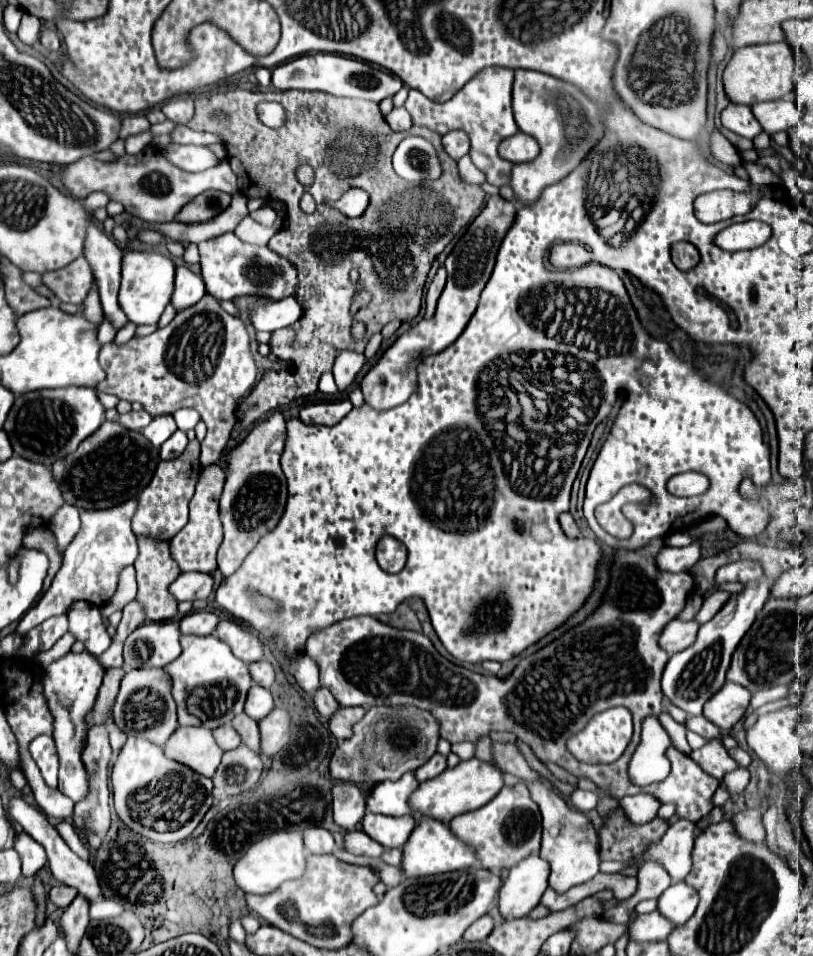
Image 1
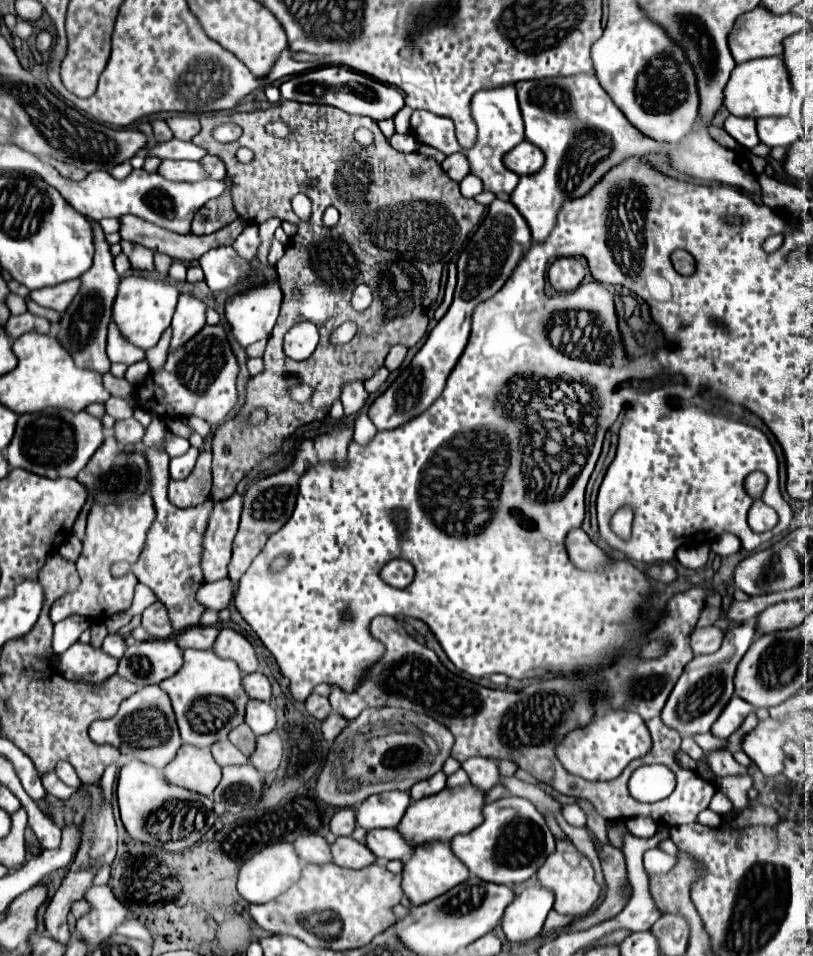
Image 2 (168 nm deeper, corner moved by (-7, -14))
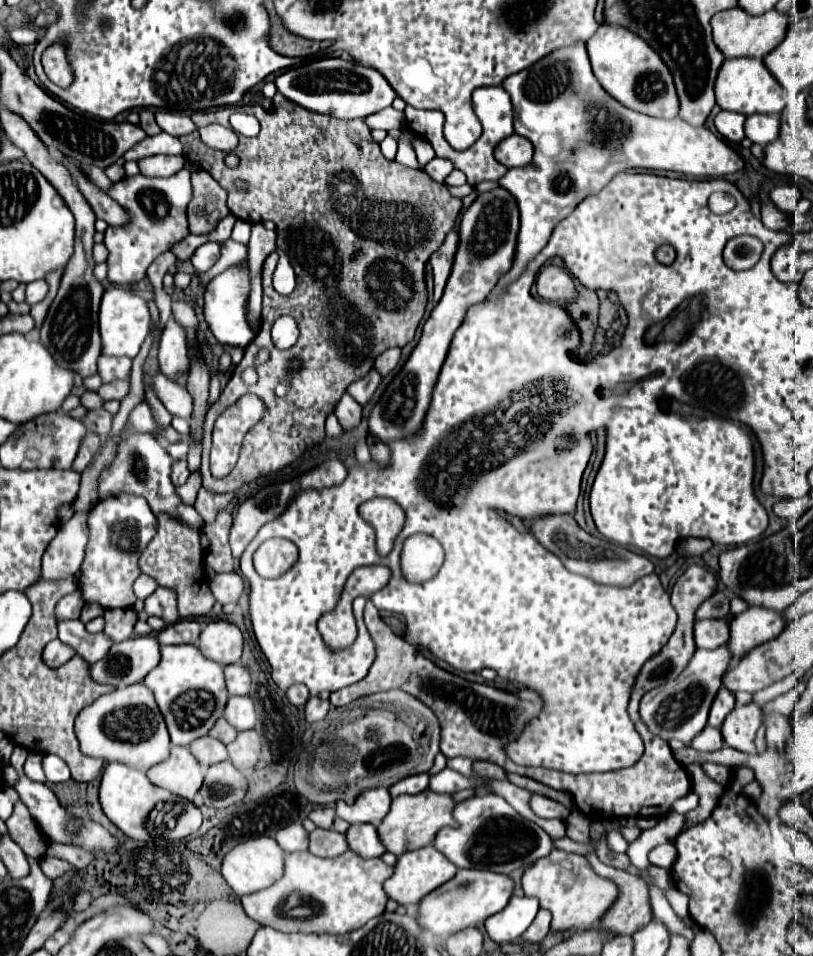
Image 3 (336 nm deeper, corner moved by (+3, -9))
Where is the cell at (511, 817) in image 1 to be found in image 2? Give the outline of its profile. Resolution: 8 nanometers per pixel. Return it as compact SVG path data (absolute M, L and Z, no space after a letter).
M505 796L497 802L485 804L483 816L485 820L481 826L451 840L453 854L485 882L515 884L533 878L555 850L555 838L539 810L525 798Z

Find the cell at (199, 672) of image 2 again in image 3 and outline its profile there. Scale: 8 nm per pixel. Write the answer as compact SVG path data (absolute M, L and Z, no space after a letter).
M195 645L161 647L161 663L145 675L143 685L153 691L173 745L189 745L193 739L207 735L215 721L223 715L229 699L223 679L223 665L203 657Z

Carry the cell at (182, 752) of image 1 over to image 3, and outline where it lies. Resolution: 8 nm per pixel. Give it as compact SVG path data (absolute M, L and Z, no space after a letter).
M173 747L169 759L151 767L147 771L147 777L153 785L193 801L195 793L201 789L205 769L193 757L189 747Z

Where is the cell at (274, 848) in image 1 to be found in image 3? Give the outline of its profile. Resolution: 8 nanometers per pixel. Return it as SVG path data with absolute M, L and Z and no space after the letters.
M253 837L235 845L223 859L221 873L237 895L249 895L273 885L283 875L283 849L271 837Z

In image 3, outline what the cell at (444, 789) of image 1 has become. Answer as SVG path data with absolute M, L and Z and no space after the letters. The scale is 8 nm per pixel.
M425 789L423 793L417 793L417 795L395 797L393 807L389 809L389 815L377 827L377 833L381 835L381 843L385 843L385 849L397 857L403 855L405 851L413 851L413 849L431 845L435 833L441 827L455 827L453 807L455 807L455 801L451 799L451 795L437 795L429 789Z

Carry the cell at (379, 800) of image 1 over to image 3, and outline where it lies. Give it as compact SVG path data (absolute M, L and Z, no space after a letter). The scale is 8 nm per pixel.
M379 787L379 789L363 791L353 805L347 805L345 801L337 801L335 809L337 815L351 825L371 823L377 827L383 821L383 817L389 813L389 805L391 805L389 791L385 787Z

